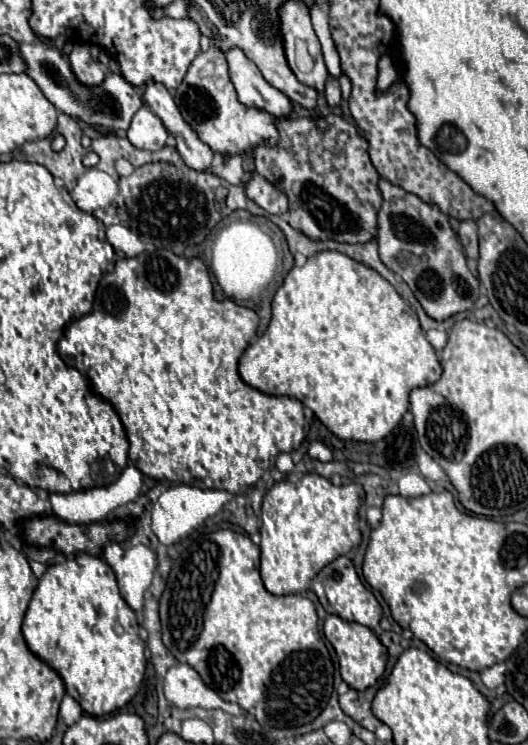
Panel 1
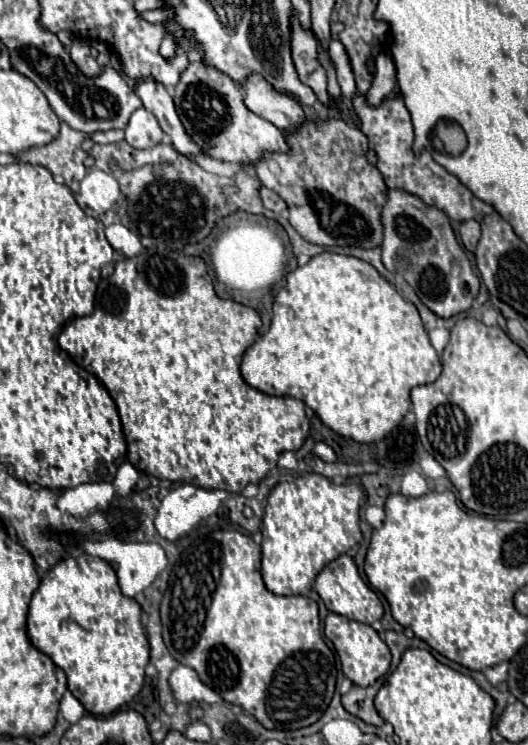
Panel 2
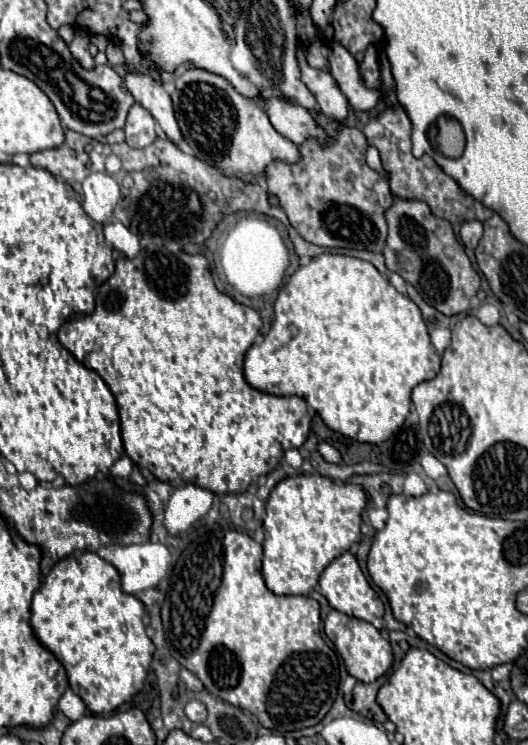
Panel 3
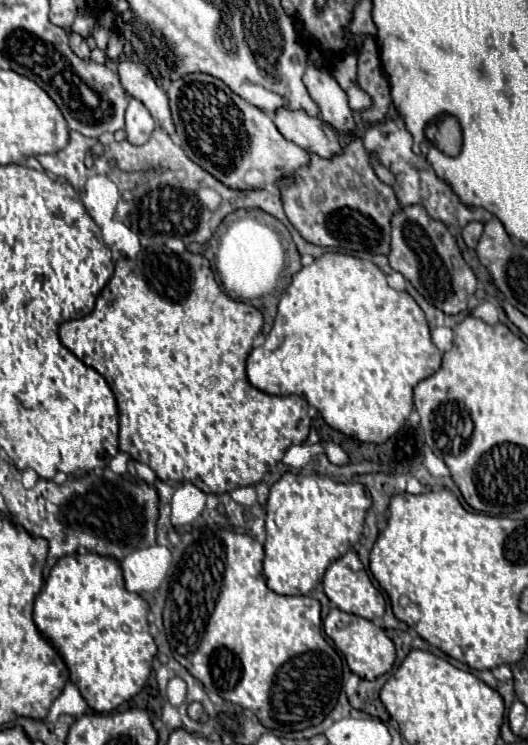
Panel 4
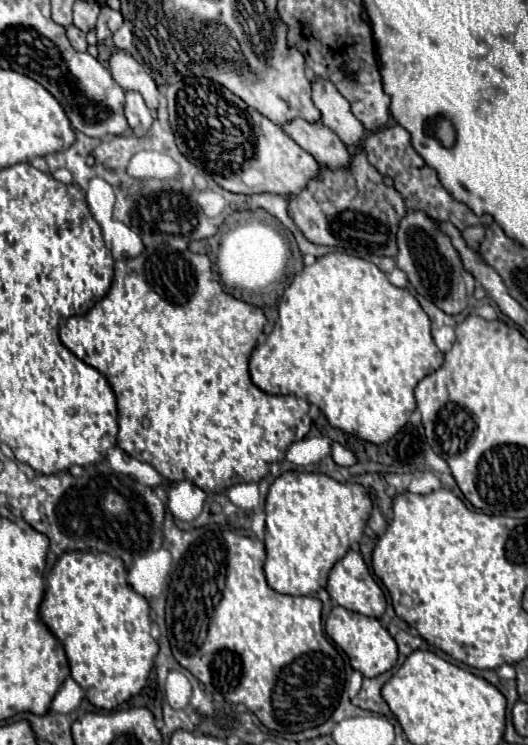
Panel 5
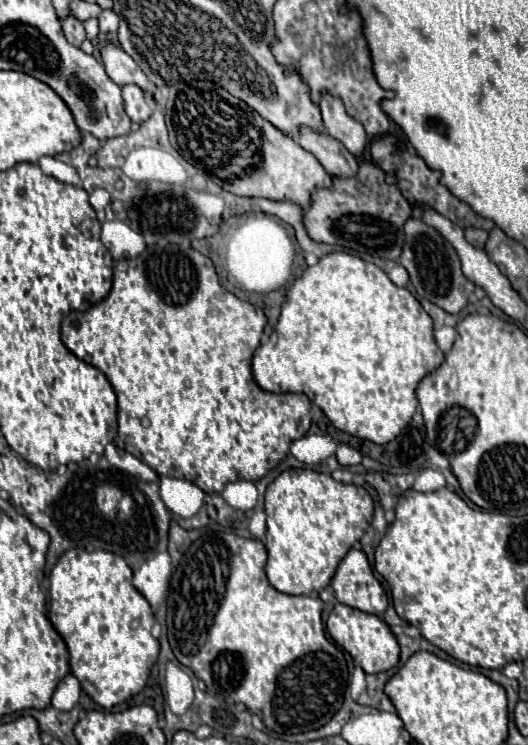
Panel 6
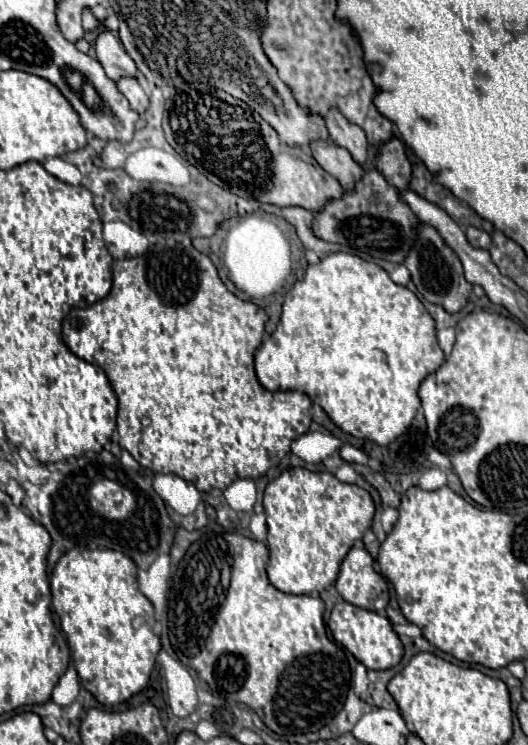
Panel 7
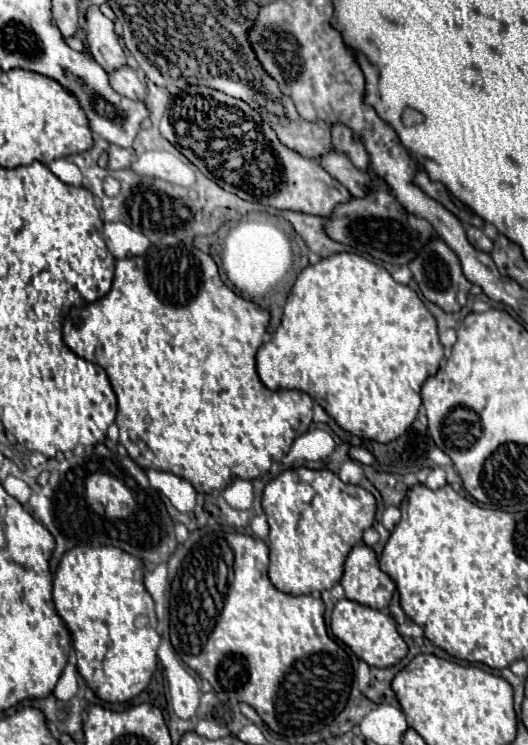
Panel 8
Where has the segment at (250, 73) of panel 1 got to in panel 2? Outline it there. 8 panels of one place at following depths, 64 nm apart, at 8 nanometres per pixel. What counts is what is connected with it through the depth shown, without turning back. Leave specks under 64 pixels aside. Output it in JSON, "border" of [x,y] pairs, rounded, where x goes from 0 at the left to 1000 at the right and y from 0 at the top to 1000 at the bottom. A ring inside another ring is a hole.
{"border":[[[489,97],[470,99],[455,118],[462,121],[466,145],[485,150],[489,156],[500,156],[530,174],[557,172],[576,164],[576,150],[568,140],[553,134],[553,129],[523,123]]]}

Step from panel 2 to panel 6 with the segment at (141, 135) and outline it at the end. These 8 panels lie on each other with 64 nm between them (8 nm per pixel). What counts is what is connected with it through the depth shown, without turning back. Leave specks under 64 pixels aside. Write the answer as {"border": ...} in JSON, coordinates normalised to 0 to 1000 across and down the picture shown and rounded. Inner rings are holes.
{"border":[[[254,113],[231,115],[231,129],[239,137],[239,153],[254,166],[273,166],[288,156],[288,145],[280,142],[269,121]]]}

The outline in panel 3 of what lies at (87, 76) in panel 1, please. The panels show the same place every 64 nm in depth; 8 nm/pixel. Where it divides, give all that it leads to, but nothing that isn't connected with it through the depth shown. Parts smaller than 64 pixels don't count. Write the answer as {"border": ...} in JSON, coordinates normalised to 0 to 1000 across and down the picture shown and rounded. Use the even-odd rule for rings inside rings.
{"border":[[[144,46],[140,54],[136,54],[136,59],[133,59],[133,70],[136,70],[136,75],[140,75],[159,91],[178,91],[178,78],[174,78],[167,62],[170,62],[170,51]]]}

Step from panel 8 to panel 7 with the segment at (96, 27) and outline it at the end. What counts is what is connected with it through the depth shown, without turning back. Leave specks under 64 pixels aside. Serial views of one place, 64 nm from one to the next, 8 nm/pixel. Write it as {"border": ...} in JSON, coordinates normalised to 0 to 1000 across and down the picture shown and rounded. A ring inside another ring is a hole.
{"border":[[[205,40],[186,46],[186,51],[182,51],[182,75],[208,107],[220,110],[235,102],[258,105],[254,81],[235,70],[235,62],[227,59],[227,54],[216,46],[208,46]]]}

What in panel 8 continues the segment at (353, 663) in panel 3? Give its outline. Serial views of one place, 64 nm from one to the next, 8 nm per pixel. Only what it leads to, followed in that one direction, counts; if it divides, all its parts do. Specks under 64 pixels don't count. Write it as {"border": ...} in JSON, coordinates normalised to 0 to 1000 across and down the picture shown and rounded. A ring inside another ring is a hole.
{"border":[[[655,803],[636,808],[636,813],[629,819],[625,843],[629,843],[629,851],[644,862],[652,862],[697,894],[712,894],[712,897],[746,894],[773,875],[773,867],[765,864],[761,854],[750,848],[750,835],[746,835],[746,830],[739,824],[697,816],[697,813],[686,813],[678,808],[667,808],[667,805],[655,805]]]}

